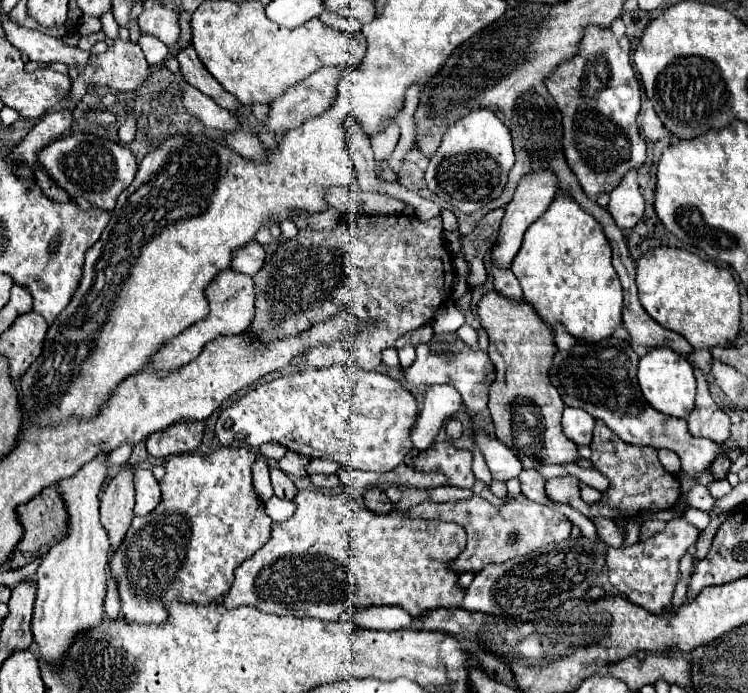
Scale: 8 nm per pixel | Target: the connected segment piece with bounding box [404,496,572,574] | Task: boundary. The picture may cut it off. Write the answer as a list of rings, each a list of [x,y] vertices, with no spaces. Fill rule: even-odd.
[[[472,496],[470,500],[460,500],[460,502],[446,502],[446,504],[424,502],[406,510],[404,516],[408,520],[462,524],[462,528],[468,534],[468,546],[454,562],[448,564],[448,568],[454,570],[456,574],[464,574],[464,572],[476,574],[488,564],[500,564],[516,556],[526,556],[528,552],[538,550],[546,544],[568,540],[572,528],[568,518],[562,516],[562,512],[558,512],[556,508],[536,502],[526,502],[526,504],[508,502],[502,508],[494,508],[490,502],[486,502],[480,496]]]

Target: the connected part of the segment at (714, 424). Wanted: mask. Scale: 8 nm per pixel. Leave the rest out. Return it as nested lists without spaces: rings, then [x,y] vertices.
[[[696,372],[696,378],[698,378],[698,394],[696,394],[696,406],[688,416],[688,430],[692,436],[710,438],[722,444],[730,436],[730,418],[722,408],[716,406],[716,402],[708,394],[708,384],[702,372]]]

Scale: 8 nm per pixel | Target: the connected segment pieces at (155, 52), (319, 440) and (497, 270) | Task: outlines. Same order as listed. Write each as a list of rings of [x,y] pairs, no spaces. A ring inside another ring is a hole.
[[[140,32],[138,46],[142,48],[142,52],[144,52],[148,64],[160,64],[160,62],[164,62],[164,58],[168,56],[166,44],[160,42],[158,38],[150,36],[150,34],[142,34],[142,32]]]
[[[334,364],[320,370],[282,376],[250,390],[246,396],[222,410],[216,422],[216,436],[222,446],[244,444],[256,450],[266,442],[276,442],[306,458],[326,458],[338,462],[342,468],[358,468],[380,474],[394,470],[412,450],[410,430],[416,422],[416,416],[416,396],[388,374],[376,370],[362,370],[348,364]],[[236,434],[240,434],[242,438],[236,440]]]
[[[494,260],[488,262],[492,278],[494,278],[494,288],[498,288],[498,292],[506,294],[512,300],[522,300],[522,288],[518,278],[514,276],[514,272],[510,268],[500,268]]]

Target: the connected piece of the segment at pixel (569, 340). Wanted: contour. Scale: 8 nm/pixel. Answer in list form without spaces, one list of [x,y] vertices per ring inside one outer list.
[[[561,324],[555,328],[555,342],[559,351],[567,351],[572,349],[577,340],[570,335]]]

